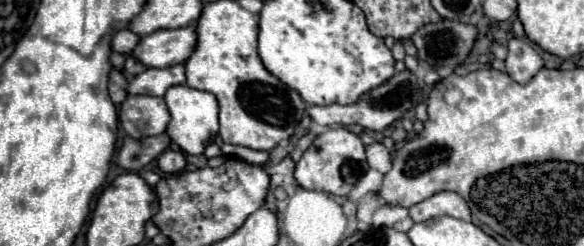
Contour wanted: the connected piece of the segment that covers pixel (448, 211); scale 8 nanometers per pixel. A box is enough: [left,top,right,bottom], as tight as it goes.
[410,191,470,223]

